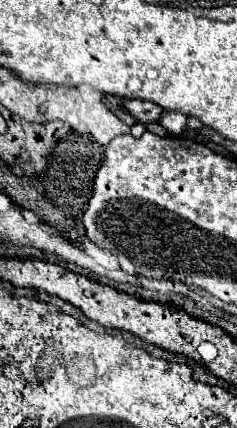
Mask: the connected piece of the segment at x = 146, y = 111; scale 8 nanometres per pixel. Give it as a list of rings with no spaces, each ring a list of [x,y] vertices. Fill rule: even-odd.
[[[122,100],[122,106],[142,124],[150,124],[150,122],[158,122],[160,114],[162,114],[162,108],[160,106],[154,106],[152,102],[146,102],[146,100]]]

